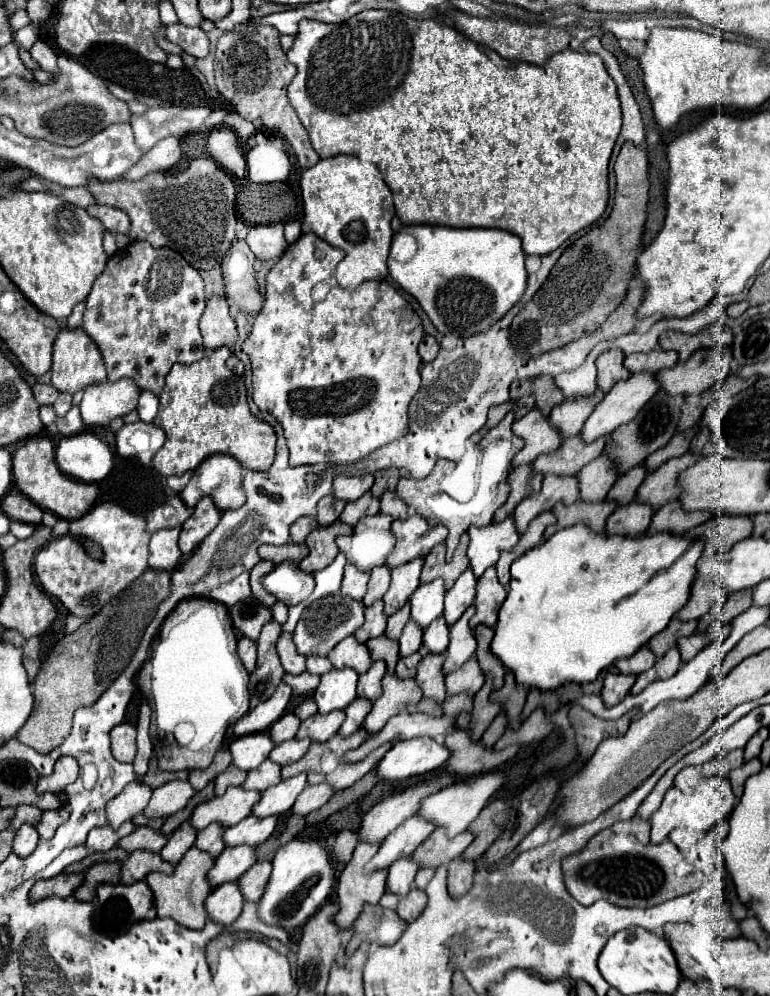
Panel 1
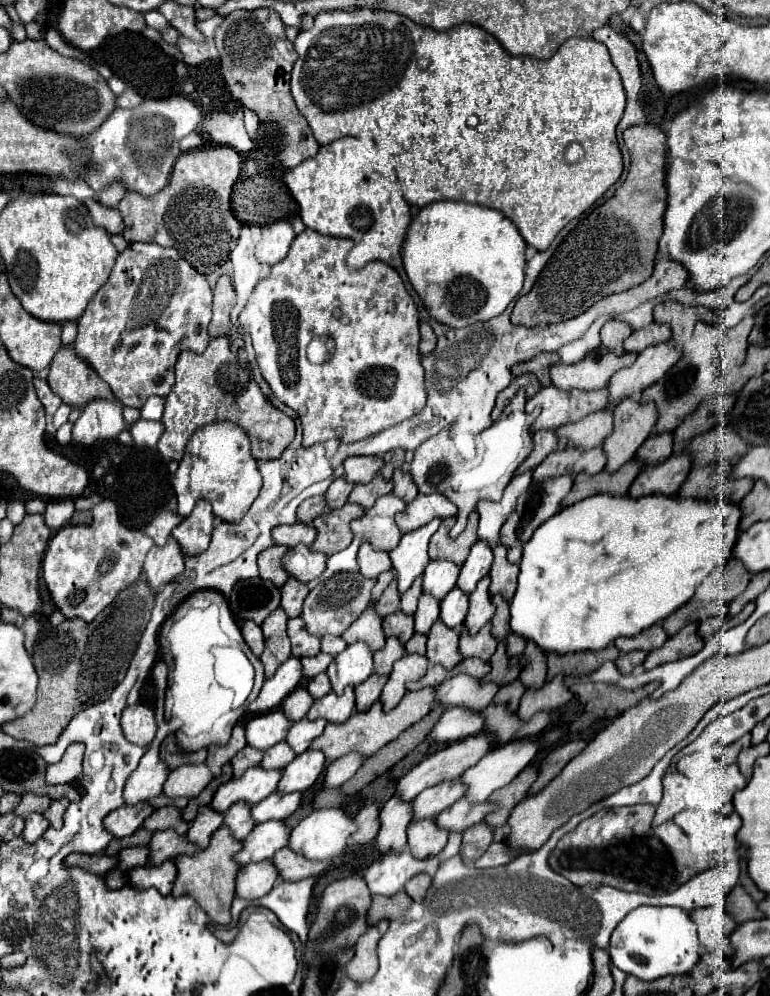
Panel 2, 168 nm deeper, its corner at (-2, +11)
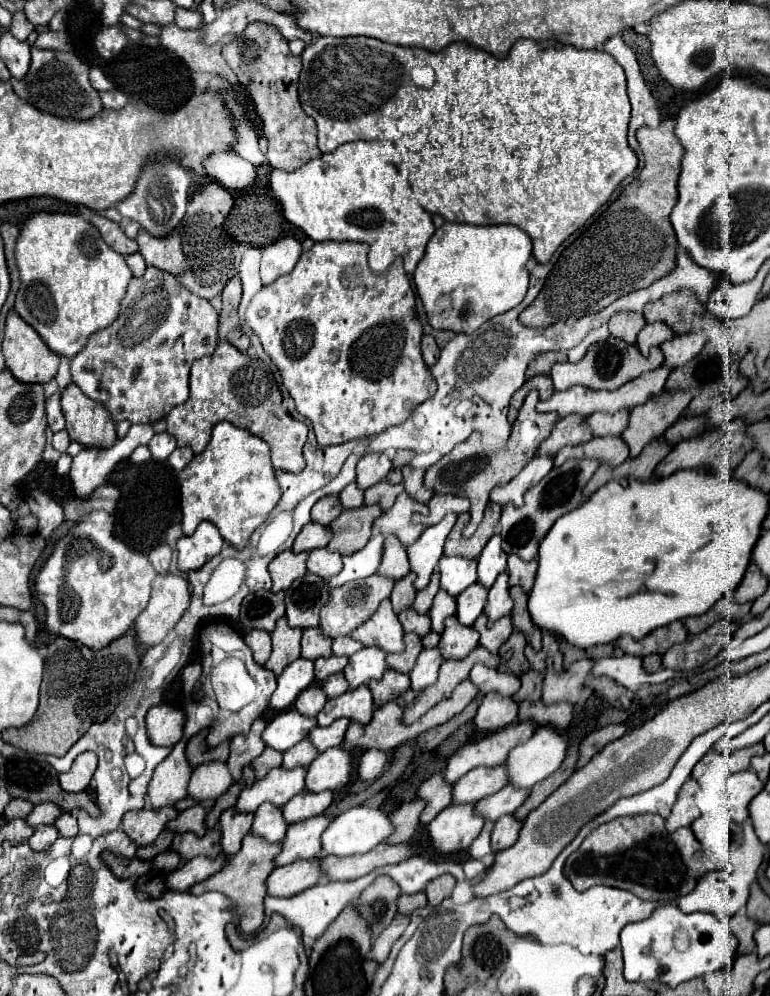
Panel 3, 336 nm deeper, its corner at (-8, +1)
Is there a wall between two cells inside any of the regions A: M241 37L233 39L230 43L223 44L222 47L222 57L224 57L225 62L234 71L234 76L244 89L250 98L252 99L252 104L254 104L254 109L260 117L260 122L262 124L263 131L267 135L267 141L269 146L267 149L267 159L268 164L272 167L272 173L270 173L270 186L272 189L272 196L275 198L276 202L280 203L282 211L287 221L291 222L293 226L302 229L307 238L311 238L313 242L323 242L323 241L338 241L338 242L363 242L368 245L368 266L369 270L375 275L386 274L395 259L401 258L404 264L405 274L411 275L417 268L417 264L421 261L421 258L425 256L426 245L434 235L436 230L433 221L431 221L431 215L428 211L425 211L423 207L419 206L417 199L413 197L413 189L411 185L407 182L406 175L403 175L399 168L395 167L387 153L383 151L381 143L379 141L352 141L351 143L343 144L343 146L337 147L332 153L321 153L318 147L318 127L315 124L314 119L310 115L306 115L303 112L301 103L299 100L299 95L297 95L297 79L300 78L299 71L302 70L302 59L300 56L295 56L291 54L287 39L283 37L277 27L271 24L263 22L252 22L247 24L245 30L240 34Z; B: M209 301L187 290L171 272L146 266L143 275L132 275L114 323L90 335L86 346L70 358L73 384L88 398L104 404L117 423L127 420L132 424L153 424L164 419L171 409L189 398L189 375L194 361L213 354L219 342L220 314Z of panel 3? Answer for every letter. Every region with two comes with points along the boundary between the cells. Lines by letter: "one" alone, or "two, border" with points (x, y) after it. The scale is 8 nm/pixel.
A: two, border (321, 153), (317, 158), (311, 158), (293, 170), (273, 169)
B: one

